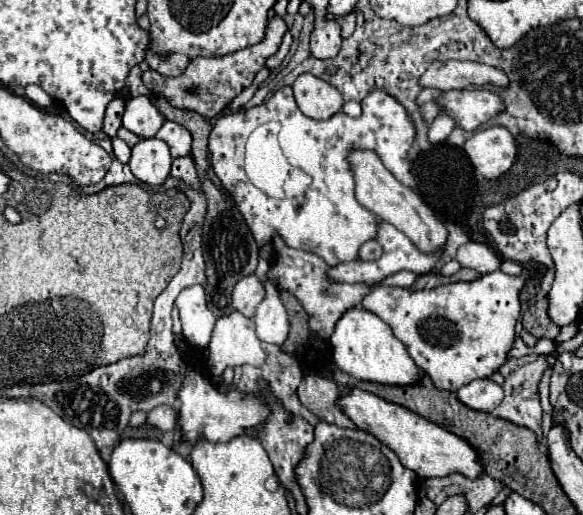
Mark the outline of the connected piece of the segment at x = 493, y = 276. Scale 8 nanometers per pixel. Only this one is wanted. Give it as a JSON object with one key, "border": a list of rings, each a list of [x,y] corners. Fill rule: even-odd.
{"border":[[[501,269],[467,283],[411,291],[377,285],[361,305],[381,317],[407,347],[415,365],[427,373],[437,389],[457,391],[475,379],[491,377],[505,361],[515,341],[515,323],[521,315],[519,291],[527,275],[505,275]]]}

